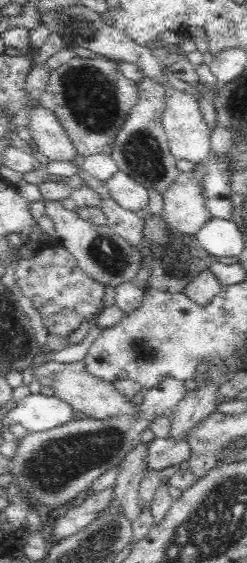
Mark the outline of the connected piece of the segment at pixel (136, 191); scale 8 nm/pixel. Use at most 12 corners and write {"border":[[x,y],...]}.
{"border":[[119,169],[106,181],[127,211],[148,205],[147,190]]}

